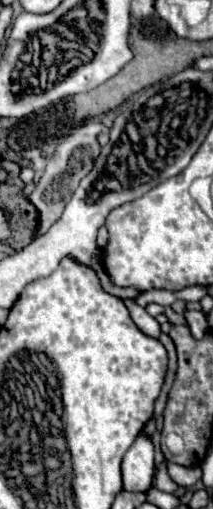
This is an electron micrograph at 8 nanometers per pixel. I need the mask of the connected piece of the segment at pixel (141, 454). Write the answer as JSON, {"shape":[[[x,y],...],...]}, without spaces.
{"shape":[[[138,435],[122,461],[122,479],[126,491],[146,493],[154,479],[154,447],[152,441]]]}

